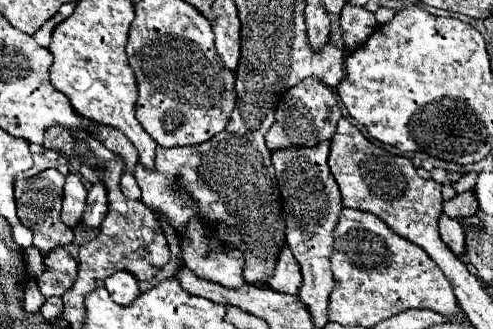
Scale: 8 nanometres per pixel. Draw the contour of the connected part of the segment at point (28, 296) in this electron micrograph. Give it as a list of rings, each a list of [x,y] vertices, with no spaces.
[[[31,280],[27,284],[27,288],[25,288],[25,300],[23,302],[25,302],[25,310],[27,312],[37,312],[41,308],[41,304],[45,302],[45,296],[39,292],[35,280]]]

